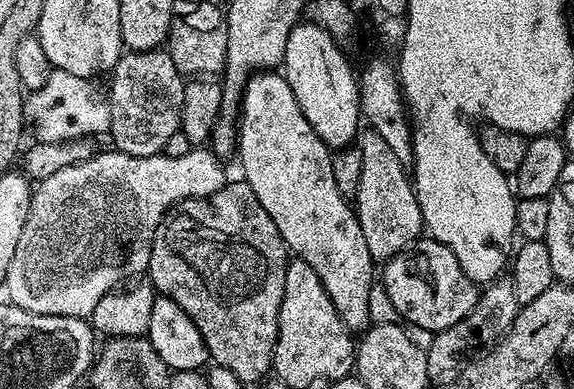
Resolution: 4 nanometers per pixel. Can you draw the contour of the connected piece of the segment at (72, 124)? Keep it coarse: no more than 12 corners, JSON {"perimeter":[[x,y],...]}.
{"perimeter":[[54,69],[29,92],[41,142],[105,136],[110,104],[89,79]]}

